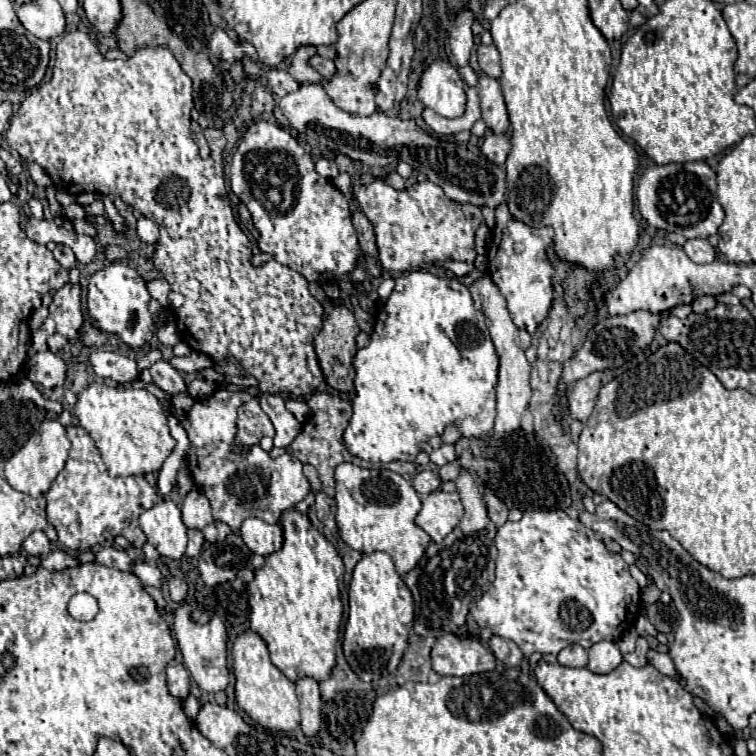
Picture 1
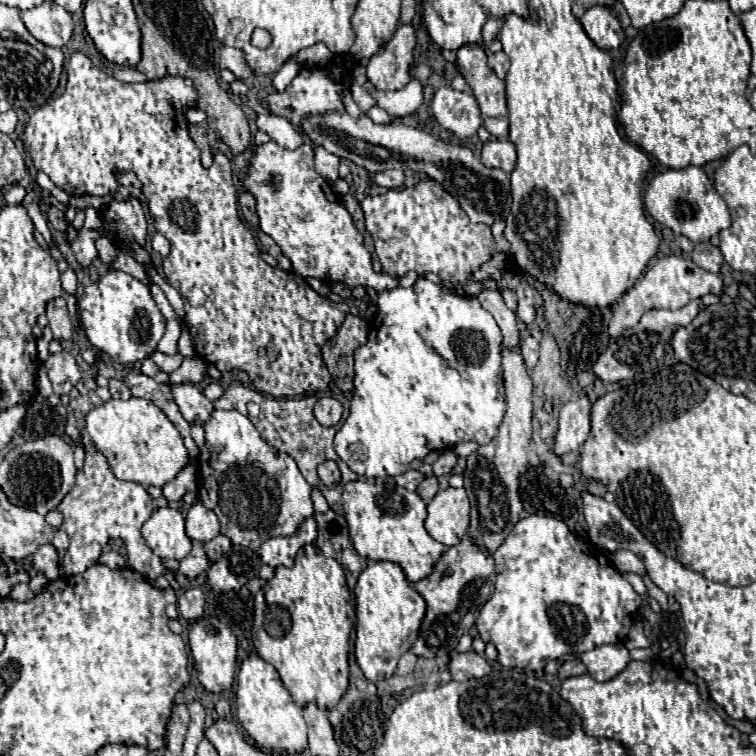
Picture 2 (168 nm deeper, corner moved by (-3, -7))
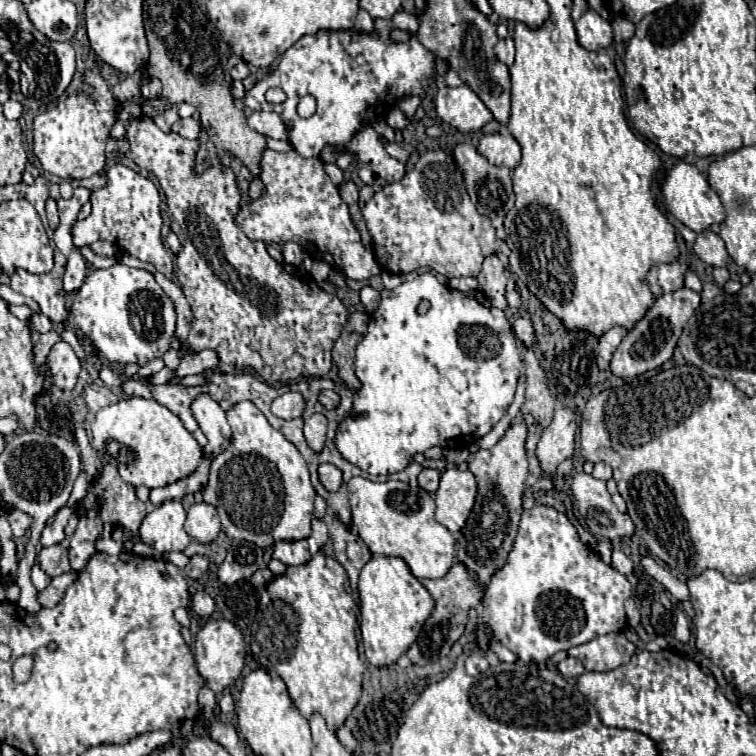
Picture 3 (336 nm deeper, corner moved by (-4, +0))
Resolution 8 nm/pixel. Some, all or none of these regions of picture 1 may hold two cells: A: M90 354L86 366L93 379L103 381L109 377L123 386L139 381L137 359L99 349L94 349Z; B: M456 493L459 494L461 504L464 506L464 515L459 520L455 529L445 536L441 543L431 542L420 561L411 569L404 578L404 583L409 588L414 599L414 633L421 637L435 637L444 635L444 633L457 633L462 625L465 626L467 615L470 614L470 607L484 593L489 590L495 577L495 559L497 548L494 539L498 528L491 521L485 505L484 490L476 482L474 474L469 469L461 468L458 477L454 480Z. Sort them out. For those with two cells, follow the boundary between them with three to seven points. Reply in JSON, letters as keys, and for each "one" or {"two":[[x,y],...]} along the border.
{"A":"one","B":"one"}

